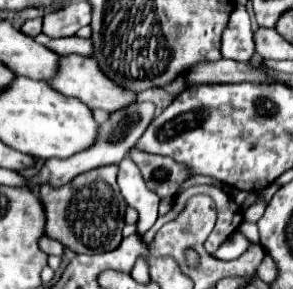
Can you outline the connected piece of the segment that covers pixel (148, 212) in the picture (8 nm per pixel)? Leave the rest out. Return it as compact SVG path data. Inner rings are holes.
M125 157L119 163L119 177L117 177L121 195L125 197L127 205L135 207L139 213L139 223L137 223L137 231L139 235L143 235L157 219L157 207L159 207L159 197L155 191L149 191L149 187L145 185L141 171L137 169L137 165Z

